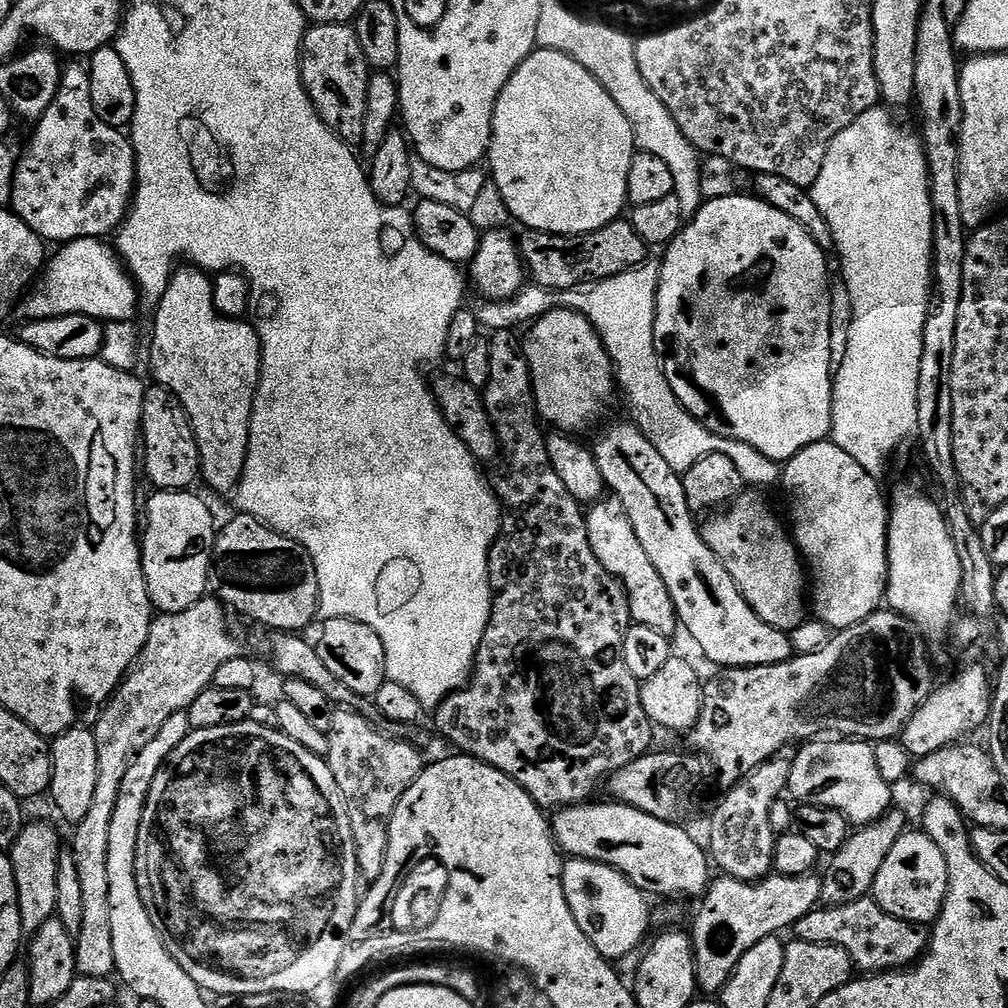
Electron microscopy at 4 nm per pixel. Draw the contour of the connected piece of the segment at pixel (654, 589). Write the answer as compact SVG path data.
M614 495L599 499L587 509L584 521L594 558L598 558L598 562L606 566L609 574L619 580L628 595L632 624L650 626L650 630L658 630L658 634L675 637L678 621L670 590L666 590L666 582L662 582L658 570L654 570L650 563L646 550L642 550L642 542L638 542L638 534L634 534L634 526L630 526L630 518L626 518L622 502L618 502Z

